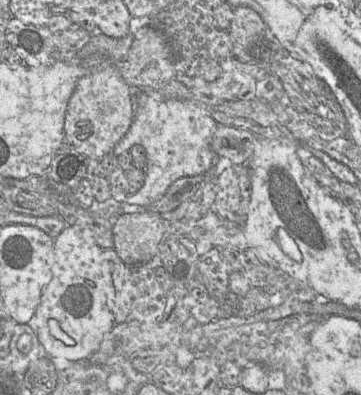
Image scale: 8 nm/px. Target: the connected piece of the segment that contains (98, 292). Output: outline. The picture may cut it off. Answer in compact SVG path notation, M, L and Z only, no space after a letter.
M67 225L54 238L52 275L34 316L27 323L48 357L86 361L112 329L116 292L123 290L123 283L129 284L129 277L127 264L114 253L105 254L110 260L106 265L102 249L91 234L79 226Z

